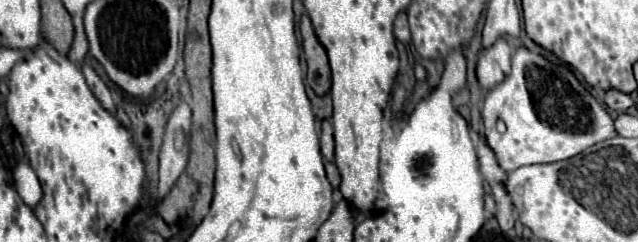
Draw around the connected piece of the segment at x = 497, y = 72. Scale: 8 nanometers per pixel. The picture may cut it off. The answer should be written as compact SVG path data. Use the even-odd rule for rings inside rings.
M504 38L496 40L492 48L480 50L476 74L478 74L480 88L484 90L494 88L510 74L510 46Z

